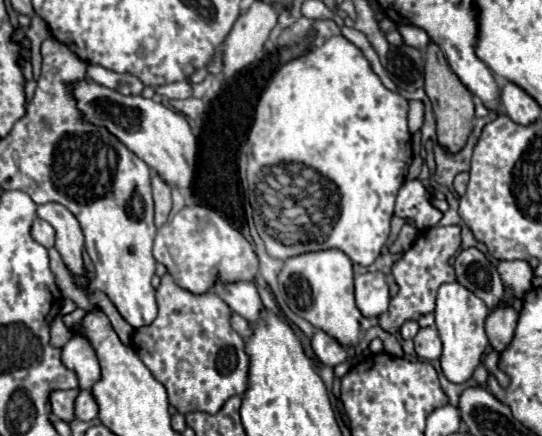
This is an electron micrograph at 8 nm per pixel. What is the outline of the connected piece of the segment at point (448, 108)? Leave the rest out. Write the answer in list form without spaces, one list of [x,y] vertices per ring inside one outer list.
[[[430,42],[426,48],[426,94],[432,102],[434,108],[434,116],[436,116],[436,126],[438,126],[438,142],[448,150],[448,152],[458,152],[470,132],[472,132],[472,120],[474,120],[474,102],[472,102],[472,94],[466,90],[466,86],[458,80],[458,76],[448,68],[448,62],[444,60],[444,54],[440,52],[440,48]]]

